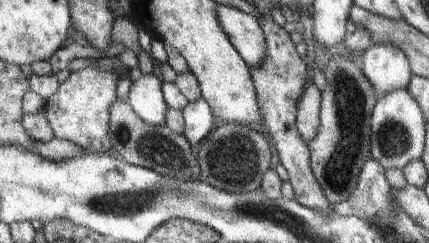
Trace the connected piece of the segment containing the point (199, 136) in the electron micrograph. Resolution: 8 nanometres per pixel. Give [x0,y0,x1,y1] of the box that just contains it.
[184,97,214,146]

